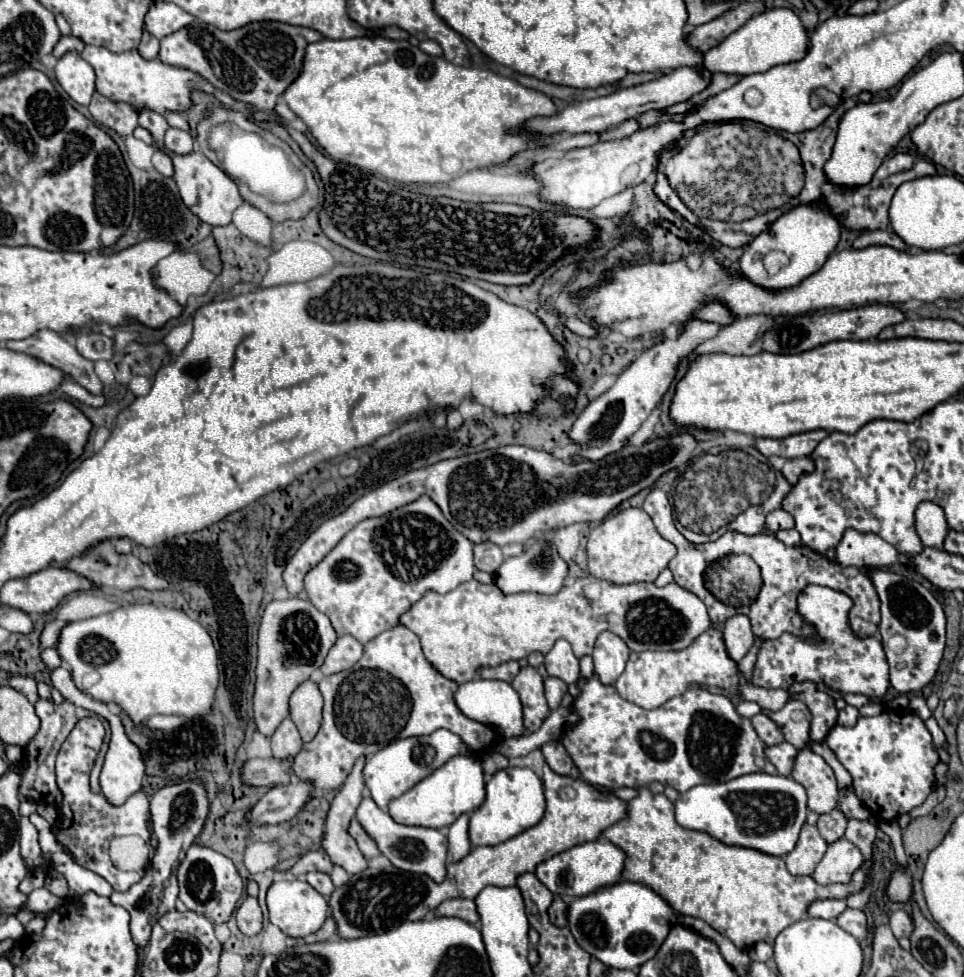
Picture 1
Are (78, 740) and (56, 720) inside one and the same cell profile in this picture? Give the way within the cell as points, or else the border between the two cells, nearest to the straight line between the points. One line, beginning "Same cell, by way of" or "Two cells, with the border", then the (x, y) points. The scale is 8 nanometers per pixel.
Two cells, with the border (61, 792), (56, 780), (56, 756), (58, 756), (64, 740), (68, 738), (70, 732), (72, 732), (75, 725), (81, 719), (98, 716)

